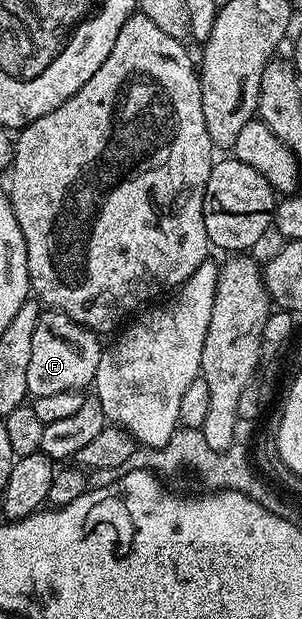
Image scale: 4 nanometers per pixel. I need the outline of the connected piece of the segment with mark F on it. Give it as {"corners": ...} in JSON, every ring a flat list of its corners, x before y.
{"corners":[[41,311,38,326,34,326,34,339,30,342,30,363,26,366,28,396,61,394,63,391,83,393,96,382,98,362,102,351,101,337,86,326,74,322,61,312]]}

